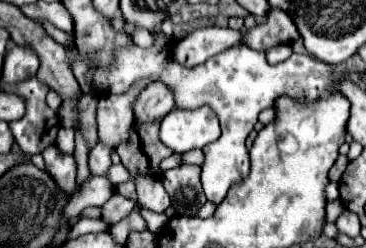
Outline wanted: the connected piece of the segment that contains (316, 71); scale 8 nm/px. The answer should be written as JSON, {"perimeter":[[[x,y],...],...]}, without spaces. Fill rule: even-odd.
{"perimeter":[[[155,28],[151,36],[155,40],[151,48],[141,48],[137,44],[115,48],[113,62],[109,66],[96,68],[94,83],[96,87],[101,86],[99,90],[105,94],[125,94],[135,82],[149,78],[153,82],[163,82],[173,92],[175,108],[179,110],[209,106],[221,122],[221,136],[219,140],[203,148],[205,162],[201,166],[201,182],[207,200],[215,204],[219,204],[227,196],[233,182],[243,180],[245,172],[250,172],[249,152],[245,141],[261,110],[273,108],[275,100],[281,96],[289,96],[293,100],[317,100],[329,90],[335,78],[349,76],[343,64],[329,66],[309,54],[293,54],[289,60],[271,66],[265,60],[265,52],[251,50],[245,44],[225,50],[209,58],[205,64],[185,68],[173,60],[175,44],[183,38],[183,34],[169,38],[159,28]]]}

